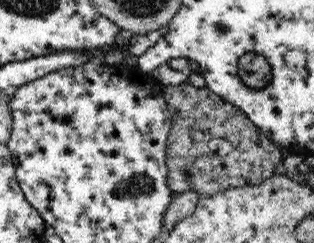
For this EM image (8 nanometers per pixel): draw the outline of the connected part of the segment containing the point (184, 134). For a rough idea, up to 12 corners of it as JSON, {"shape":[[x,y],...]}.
{"shape":[[188,81],[164,88],[172,196],[274,175],[281,151]]}

